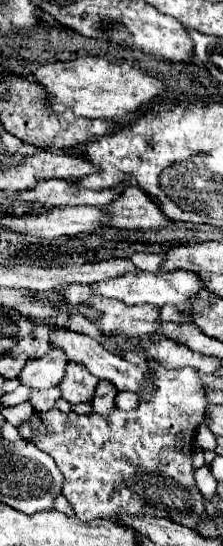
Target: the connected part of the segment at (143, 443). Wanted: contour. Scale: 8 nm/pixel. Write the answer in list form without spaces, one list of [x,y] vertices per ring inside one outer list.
[[[149,368],[147,372],[151,374],[155,394],[151,394],[151,398],[137,396],[139,404],[131,412],[113,408],[109,414],[91,412],[87,416],[79,416],[75,412],[67,414],[53,408],[47,412],[33,412],[21,426],[17,426],[25,440],[55,458],[59,470],[63,472],[63,496],[73,506],[75,516],[83,522],[91,522],[95,518],[119,520],[119,516],[131,514],[169,518],[191,528],[205,518],[205,500],[195,484],[191,464],[193,432],[203,422],[203,412],[207,406],[207,396],[199,382],[199,374],[193,368]]]

